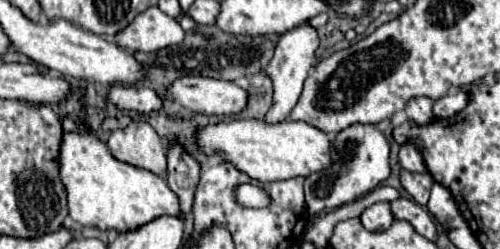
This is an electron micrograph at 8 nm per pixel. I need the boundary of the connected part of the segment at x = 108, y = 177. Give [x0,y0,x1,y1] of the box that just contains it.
[59,132,181,232]

